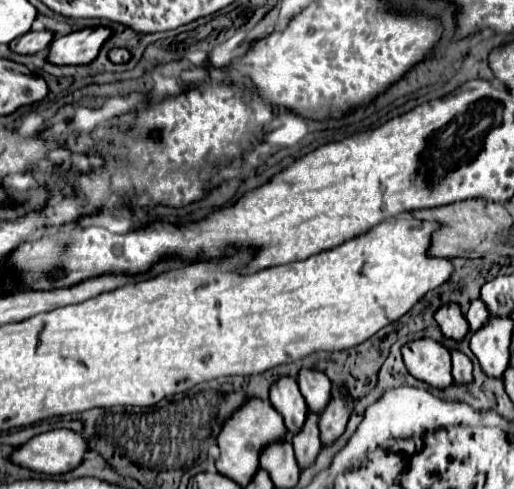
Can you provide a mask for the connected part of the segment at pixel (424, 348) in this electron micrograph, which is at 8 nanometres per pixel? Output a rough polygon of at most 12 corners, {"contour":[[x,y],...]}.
{"contour":[[429,338],[403,346],[411,376],[433,388],[453,384],[449,350]]}

